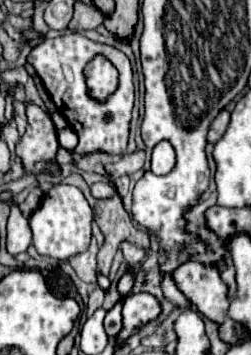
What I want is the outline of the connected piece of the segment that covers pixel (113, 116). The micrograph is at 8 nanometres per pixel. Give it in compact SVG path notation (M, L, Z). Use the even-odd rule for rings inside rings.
M69 33L55 39L45 39L43 43L35 45L27 57L27 63L33 65L35 73L39 75L43 87L51 95L59 113L67 119L69 127L77 133L79 143L73 149L77 155L91 155L91 153L123 155L125 153L127 139L129 139L131 109L133 109L133 77L131 77L131 63L123 51L103 43L95 43L81 33ZM95 55L105 55L119 71L117 91L109 95L105 101L93 99L85 83L83 69L87 67L87 63L91 63Z

